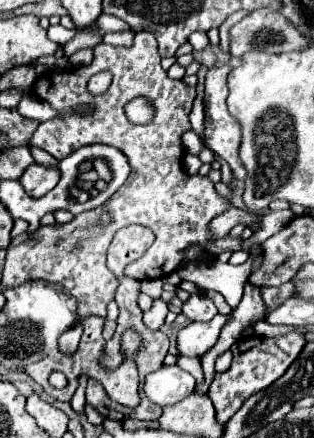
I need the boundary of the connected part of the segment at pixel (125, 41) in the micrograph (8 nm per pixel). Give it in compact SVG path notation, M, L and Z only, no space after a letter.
M121 30L121 32L109 32L103 36L103 42L105 44L111 44L111 46L131 46L133 44L133 32L131 30Z

